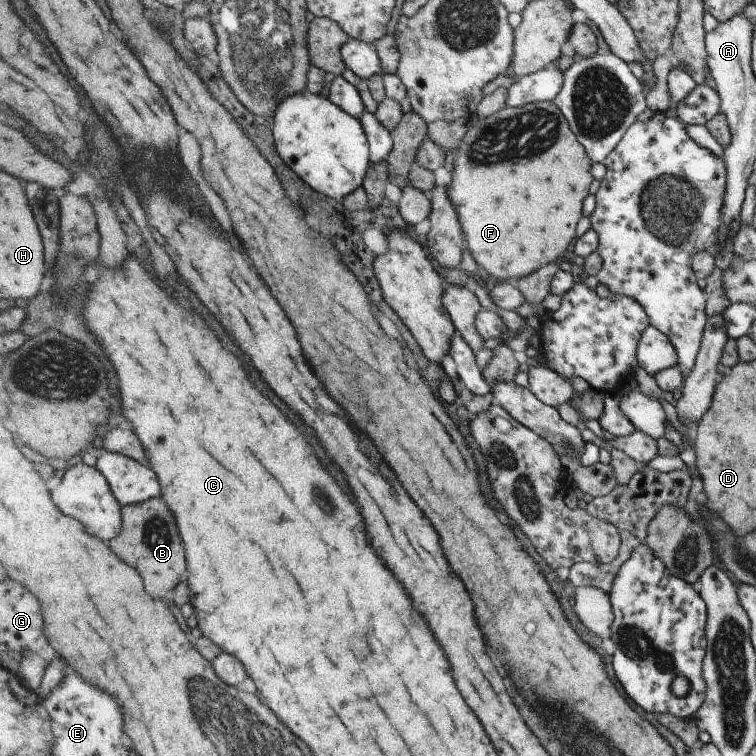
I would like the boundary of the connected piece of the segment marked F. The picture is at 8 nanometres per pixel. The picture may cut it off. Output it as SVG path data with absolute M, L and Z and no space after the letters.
M539 101L522 107L506 106L503 110L497 111L483 120L477 115L473 116L469 119L469 124L470 128L463 137L460 148L456 153L457 158L454 159L455 167L452 172L452 181L449 185L449 196L458 208L467 247L477 264L484 268L487 275L494 276L501 282L516 282L524 276L534 274L541 267L558 262L564 257L563 254L568 252L567 248L571 246L571 242L576 240L575 230L577 230L577 224L581 222L581 218L584 216L586 198L590 195L589 186L595 180L593 174L591 174L592 158L583 144L579 142L573 129L569 128L570 122L567 122L567 117L554 101Z

